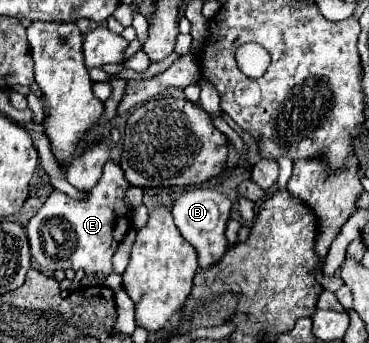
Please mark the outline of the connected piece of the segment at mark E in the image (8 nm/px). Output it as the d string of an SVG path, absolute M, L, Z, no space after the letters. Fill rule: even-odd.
M107 161L103 167L103 177L87 193L85 201L75 201L61 191L53 191L43 203L39 213L27 223L27 239L31 245L33 261L39 271L79 271L91 273L111 273L111 257L125 237L131 223L131 209L125 205L123 197L129 183L121 167L113 161Z

